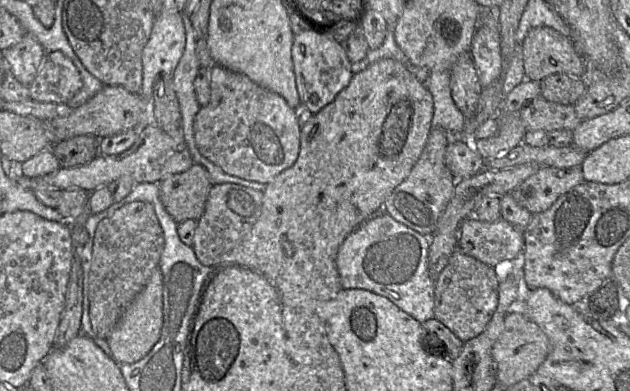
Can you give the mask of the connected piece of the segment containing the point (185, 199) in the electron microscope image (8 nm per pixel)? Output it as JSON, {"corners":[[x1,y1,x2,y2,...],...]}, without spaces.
{"corners":[[194,163,189,169,158,183,160,199,176,223,199,220,212,187,207,170]]}

